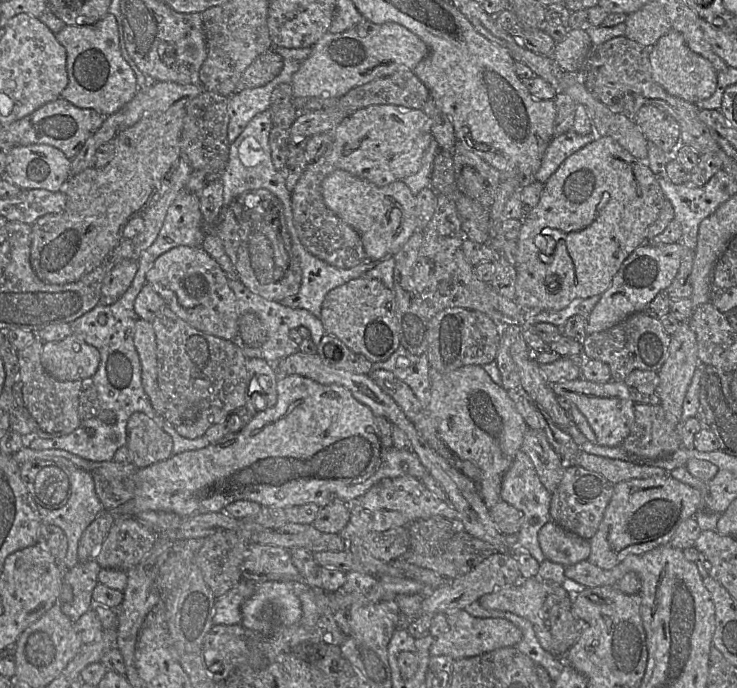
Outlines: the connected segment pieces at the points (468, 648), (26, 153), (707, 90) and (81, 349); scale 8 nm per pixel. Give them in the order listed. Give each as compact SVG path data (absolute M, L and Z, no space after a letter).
M454 610L445 616L447 630L434 638L430 656L445 655L454 660L478 656L500 648L515 647L523 637L521 630L505 618L477 618L464 610Z
M47 144L15 146L10 151L4 179L21 190L62 191L71 177L71 160Z
M671 30L650 48L650 65L653 79L669 94L698 104L709 99L716 91L718 72L713 64L702 55L692 51L684 36Z
M76 335L61 341L45 342L41 362L45 370L59 381L83 381L97 372L101 355L97 348Z

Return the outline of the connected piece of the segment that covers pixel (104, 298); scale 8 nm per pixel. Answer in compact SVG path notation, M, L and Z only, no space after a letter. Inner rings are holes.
M124 259L115 264L104 278L100 304L112 305L117 302L131 286L138 268L138 261L134 259Z

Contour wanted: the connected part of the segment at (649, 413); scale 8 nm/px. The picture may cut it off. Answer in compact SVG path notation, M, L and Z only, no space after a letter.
M635 403L634 415L631 431L620 445L633 458L653 461L670 456L683 446L677 428L667 421L660 404Z

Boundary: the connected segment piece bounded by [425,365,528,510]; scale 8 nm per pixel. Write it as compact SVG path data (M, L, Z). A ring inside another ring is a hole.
M466 365L447 373L438 373L430 369L430 386L431 400L425 409L436 423L438 436L455 456L469 460L480 468L482 479L477 484L478 490L490 510L501 500L499 493L502 476L516 454L522 451L523 438L528 426L505 389L494 383L480 365Z

